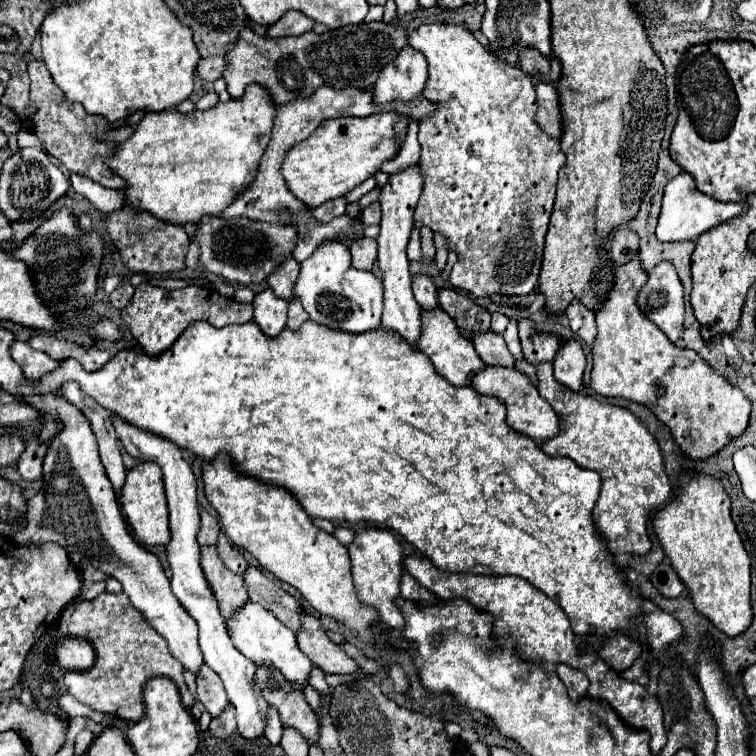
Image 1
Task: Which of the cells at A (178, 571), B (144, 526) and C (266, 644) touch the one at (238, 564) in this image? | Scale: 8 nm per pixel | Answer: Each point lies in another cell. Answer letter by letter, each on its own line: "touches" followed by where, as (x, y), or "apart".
A: apart
B: apart
C: apart

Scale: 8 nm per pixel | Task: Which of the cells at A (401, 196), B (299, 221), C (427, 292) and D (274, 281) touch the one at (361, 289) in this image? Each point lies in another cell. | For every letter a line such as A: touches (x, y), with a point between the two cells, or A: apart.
A: touches (382, 302)
B: touches (315, 250)
C: apart
D: touches (296, 281)

